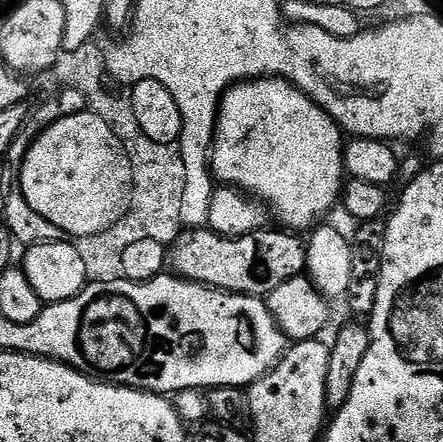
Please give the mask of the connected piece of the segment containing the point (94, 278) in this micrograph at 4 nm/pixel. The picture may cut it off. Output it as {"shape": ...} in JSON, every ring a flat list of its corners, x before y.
{"shape":[[130,160,134,165,134,190,130,194,130,211,125,218,104,232,77,239,80,257,84,259,86,276,92,282,107,282,124,278,124,251,140,238,151,238,163,244,172,244,184,227,180,220,180,204,184,204,183,162,166,160]]}

